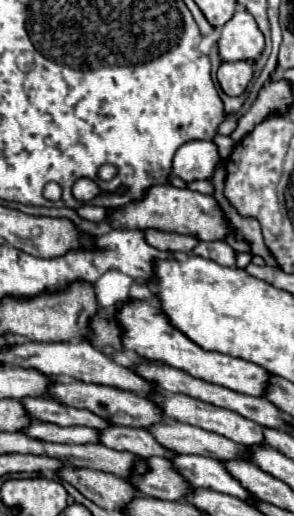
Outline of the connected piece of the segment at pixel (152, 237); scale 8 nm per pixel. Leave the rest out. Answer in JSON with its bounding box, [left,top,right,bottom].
[145,230,199,254]

